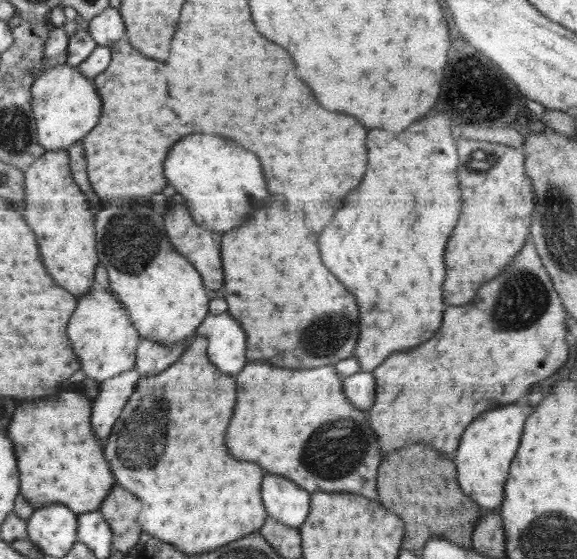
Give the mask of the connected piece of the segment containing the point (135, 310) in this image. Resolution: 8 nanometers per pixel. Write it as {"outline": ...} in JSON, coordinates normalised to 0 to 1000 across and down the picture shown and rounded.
{"outline":[[[260,352],[198,358],[166,386],[166,447],[191,499],[189,519],[218,551],[244,605],[302,617],[350,580],[362,560],[364,522],[331,469],[298,442],[281,386],[263,374]]]}

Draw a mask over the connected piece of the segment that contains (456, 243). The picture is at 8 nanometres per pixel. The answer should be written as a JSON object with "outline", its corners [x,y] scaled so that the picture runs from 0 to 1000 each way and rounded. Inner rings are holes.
{"outline":[[[794,250],[794,318],[801,336],[801,383],[773,440],[773,508],[766,530],[773,547],[801,547],[815,540],[825,519],[863,494],[905,444],[922,372],[922,320],[910,308],[910,274],[880,259],[844,250]],[[828,290],[839,297],[828,301]]]}

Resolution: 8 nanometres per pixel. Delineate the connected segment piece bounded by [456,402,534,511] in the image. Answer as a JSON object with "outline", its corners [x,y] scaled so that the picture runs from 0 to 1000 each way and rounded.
{"outline":[[[884,723],[828,744],[815,766],[808,766],[794,809],[790,809],[790,852],[794,869],[804,886],[839,912],[863,914],[873,894],[873,868],[880,855],[882,834],[901,798],[912,748],[925,730],[915,723]]]}

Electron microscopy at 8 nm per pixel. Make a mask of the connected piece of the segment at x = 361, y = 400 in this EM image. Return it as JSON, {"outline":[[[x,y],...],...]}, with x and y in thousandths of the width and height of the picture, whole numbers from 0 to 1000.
{"outline":[[[622,664],[594,680],[596,707],[614,728],[640,733],[652,708],[652,680],[646,665]]]}

